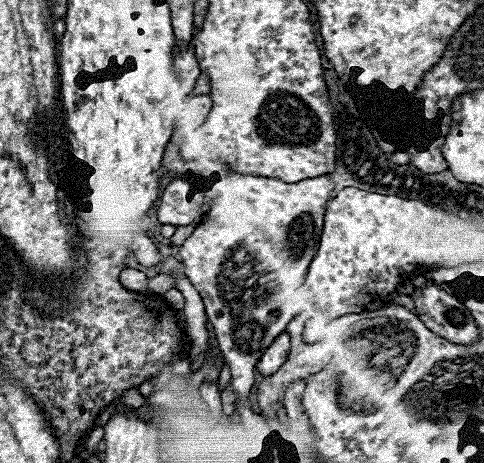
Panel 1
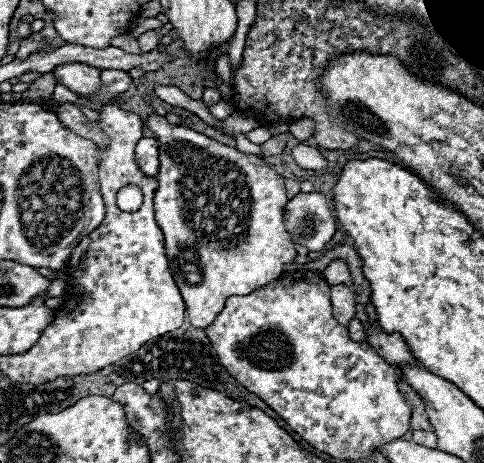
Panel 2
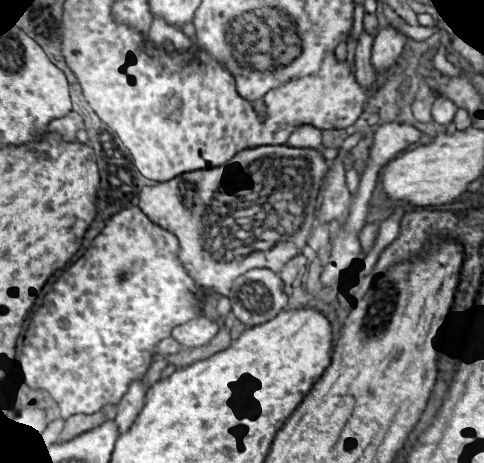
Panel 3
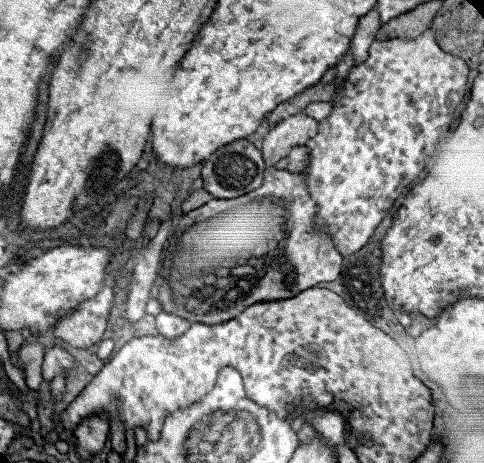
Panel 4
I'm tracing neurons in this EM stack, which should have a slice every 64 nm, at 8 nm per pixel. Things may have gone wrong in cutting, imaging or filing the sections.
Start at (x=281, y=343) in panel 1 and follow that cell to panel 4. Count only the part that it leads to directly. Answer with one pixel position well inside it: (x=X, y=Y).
(x=168, y=326)

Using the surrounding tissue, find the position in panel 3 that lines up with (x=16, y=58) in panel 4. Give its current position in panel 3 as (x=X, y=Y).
(x=464, y=415)

